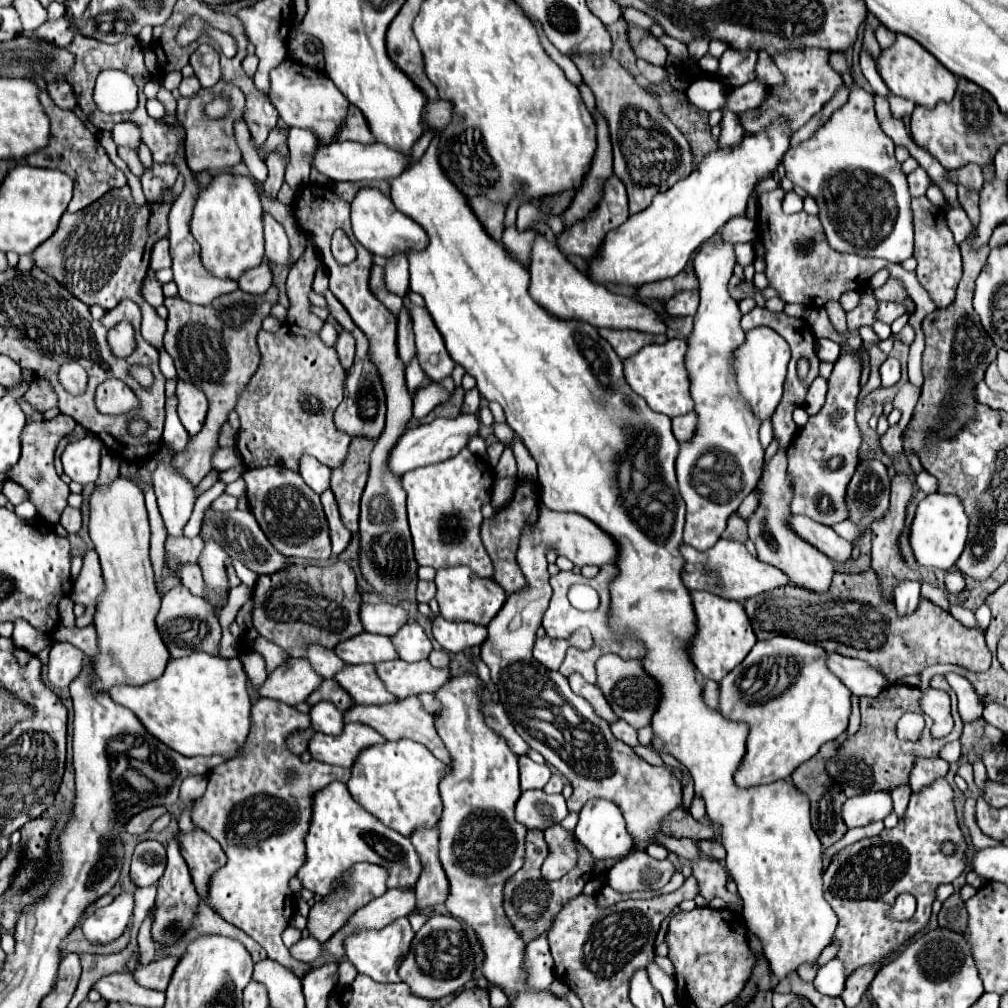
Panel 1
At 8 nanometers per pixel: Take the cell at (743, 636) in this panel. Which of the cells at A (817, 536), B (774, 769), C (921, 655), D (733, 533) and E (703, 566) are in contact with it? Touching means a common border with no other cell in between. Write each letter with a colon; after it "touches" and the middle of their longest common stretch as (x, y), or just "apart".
A: apart
B: touches (739, 663)
C: touches (750, 621)
D: apart
E: touches (717, 595)

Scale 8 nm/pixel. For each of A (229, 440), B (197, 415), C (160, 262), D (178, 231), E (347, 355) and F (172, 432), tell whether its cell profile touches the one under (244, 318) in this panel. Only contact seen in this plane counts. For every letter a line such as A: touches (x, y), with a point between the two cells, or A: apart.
A: touches (219, 435)
B: touches (205, 396)
C: apart
D: touches (206, 304)
E: apart
F: touches (186, 446)

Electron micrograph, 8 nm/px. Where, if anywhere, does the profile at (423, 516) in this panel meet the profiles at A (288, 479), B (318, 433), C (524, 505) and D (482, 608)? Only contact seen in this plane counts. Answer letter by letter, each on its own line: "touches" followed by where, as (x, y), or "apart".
A: apart
B: apart
C: touches (485, 549)
D: touches (468, 567)

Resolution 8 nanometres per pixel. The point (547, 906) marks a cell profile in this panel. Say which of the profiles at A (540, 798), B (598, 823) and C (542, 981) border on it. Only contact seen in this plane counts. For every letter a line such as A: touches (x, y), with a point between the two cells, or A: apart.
A: touches (537, 828)
B: touches (588, 851)
C: touches (536, 937)

